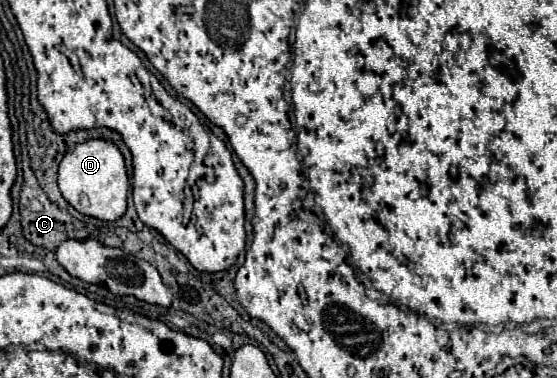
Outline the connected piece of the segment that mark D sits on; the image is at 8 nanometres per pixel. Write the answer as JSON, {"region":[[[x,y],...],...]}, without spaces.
{"region":[[[88,140],[86,144],[78,144],[68,154],[62,158],[60,168],[58,168],[58,186],[64,196],[64,200],[76,208],[84,216],[92,216],[104,222],[112,222],[124,216],[126,212],[126,196],[128,196],[128,176],[126,176],[126,166],[120,150],[108,142],[108,140]]]}

